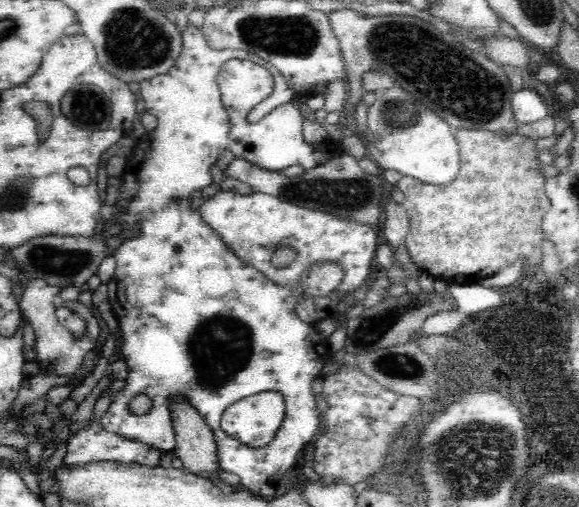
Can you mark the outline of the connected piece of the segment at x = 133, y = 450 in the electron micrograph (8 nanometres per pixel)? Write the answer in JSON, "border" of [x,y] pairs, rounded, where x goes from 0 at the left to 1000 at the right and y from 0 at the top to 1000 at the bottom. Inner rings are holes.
{"border":[[[155,832],[152,848],[142,848],[121,864],[111,915],[130,919],[149,911],[202,909],[237,911],[266,923],[275,917],[276,901],[275,884],[221,868],[218,860],[180,848],[169,832]]]}

